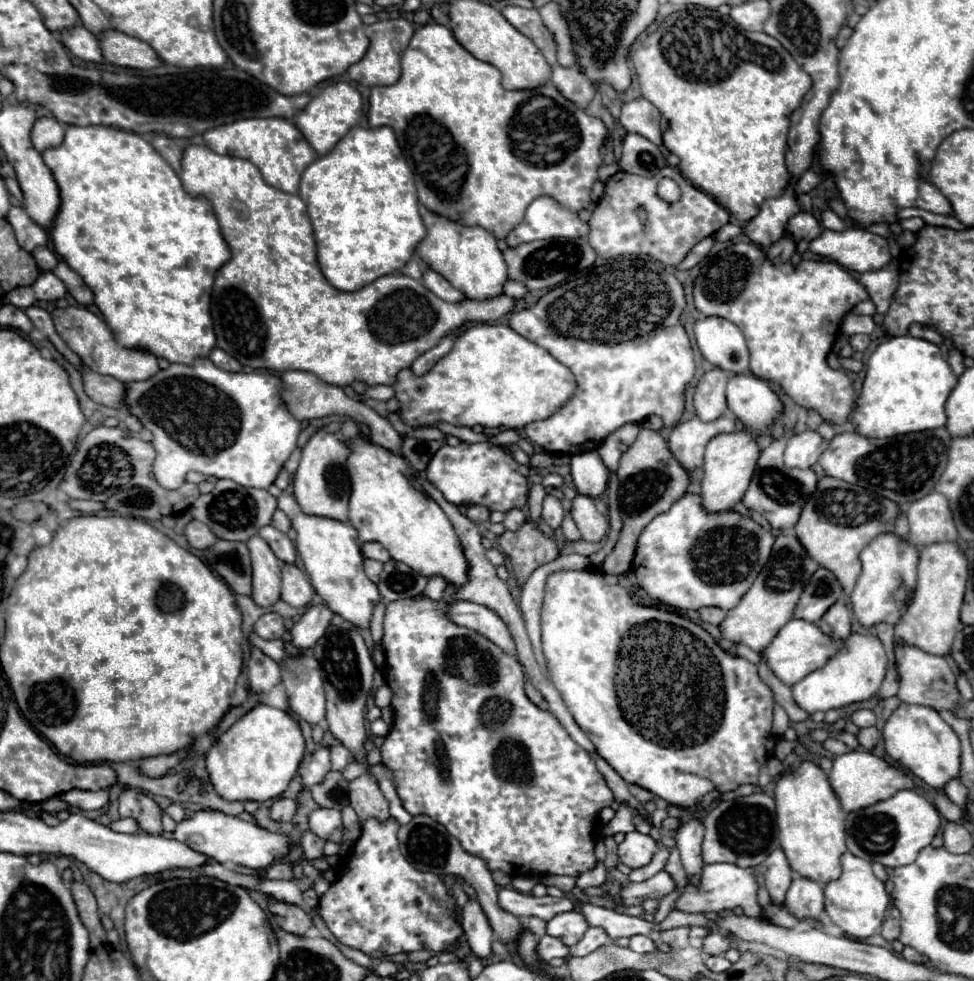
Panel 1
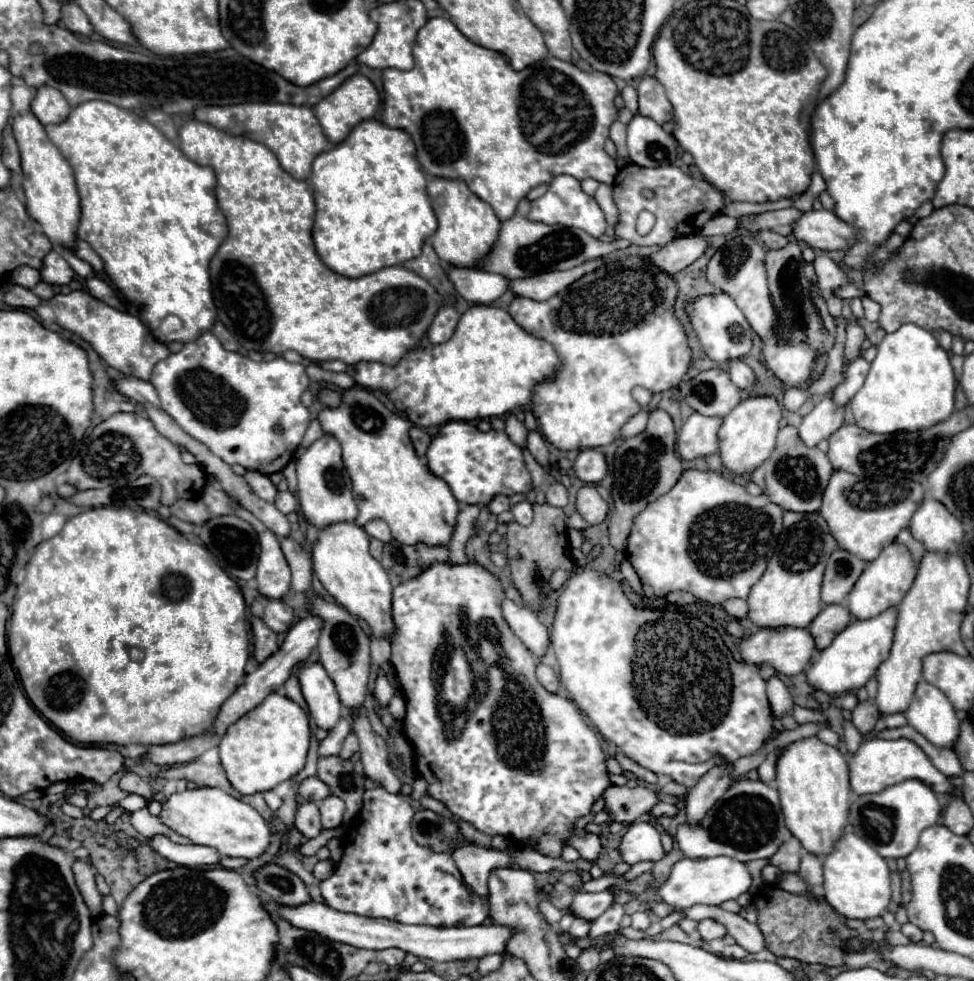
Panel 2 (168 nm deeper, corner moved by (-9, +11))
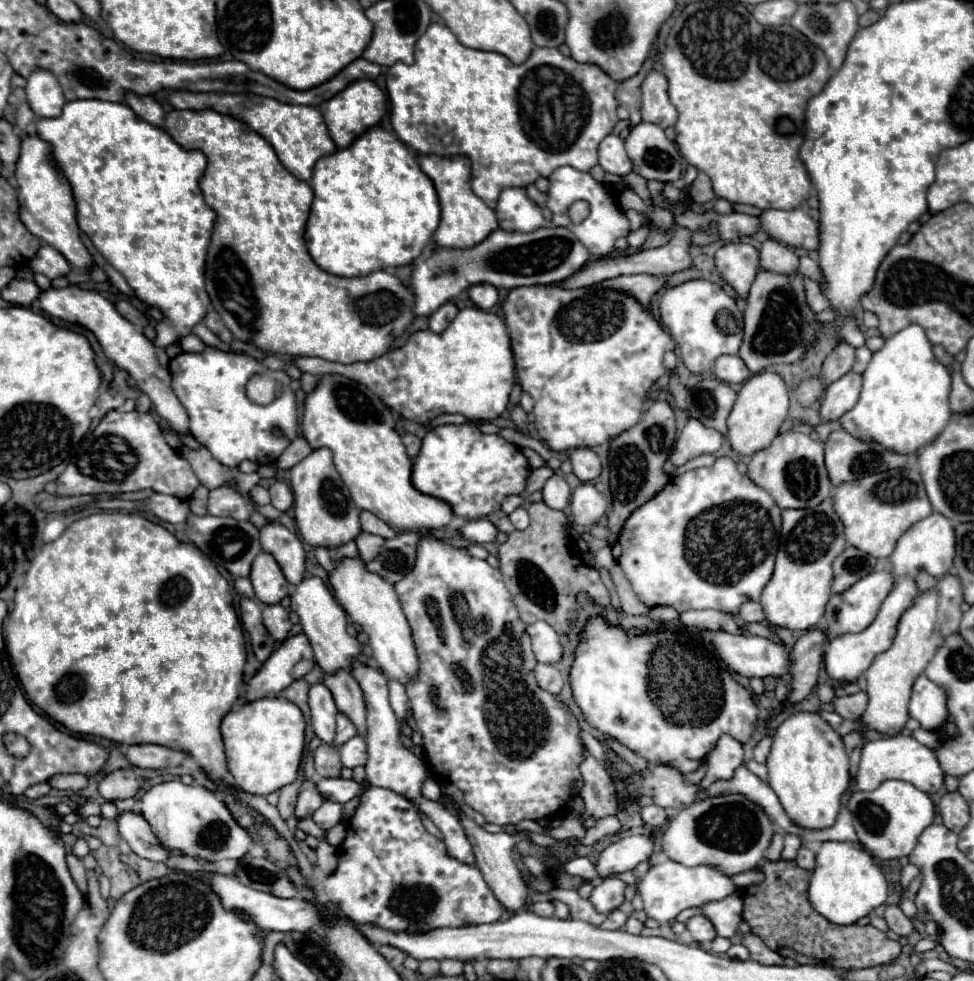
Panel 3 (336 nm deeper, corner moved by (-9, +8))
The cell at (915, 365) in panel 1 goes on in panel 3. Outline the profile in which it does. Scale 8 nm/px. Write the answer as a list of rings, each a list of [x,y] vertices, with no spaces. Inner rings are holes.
[[[909,325],[889,337],[863,373],[863,389],[857,405],[839,421],[845,431],[861,441],[875,441],[897,453],[915,453],[929,445],[949,423],[951,375],[933,355],[925,331]]]

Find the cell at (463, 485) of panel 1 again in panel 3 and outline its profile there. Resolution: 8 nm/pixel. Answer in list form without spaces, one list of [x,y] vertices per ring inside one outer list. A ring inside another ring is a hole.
[[[439,425],[421,443],[421,453],[413,461],[413,485],[425,495],[439,497],[465,519],[479,519],[499,511],[507,495],[519,495],[529,477],[523,453],[499,435],[485,435],[475,425]]]

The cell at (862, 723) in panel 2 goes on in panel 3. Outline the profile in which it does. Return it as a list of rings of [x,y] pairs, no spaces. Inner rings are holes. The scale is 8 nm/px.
[[[859,691],[855,695],[845,695],[845,697],[837,697],[833,701],[833,707],[835,707],[835,713],[839,713],[843,719],[861,719],[863,713],[865,713],[865,707],[867,707],[867,693],[865,691]]]

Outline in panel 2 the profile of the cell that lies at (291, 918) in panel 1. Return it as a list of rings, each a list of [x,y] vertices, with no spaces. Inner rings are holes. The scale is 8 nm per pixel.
[[[265,864],[253,872],[255,886],[269,894],[277,904],[297,906],[311,900],[303,880],[279,864]]]

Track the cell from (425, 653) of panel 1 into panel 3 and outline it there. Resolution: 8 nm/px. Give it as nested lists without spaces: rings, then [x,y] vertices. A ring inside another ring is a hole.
[[[423,537],[417,547],[417,561],[415,561],[413,571],[409,571],[409,575],[405,575],[405,579],[395,583],[395,591],[397,591],[401,609],[409,621],[409,627],[413,633],[413,643],[417,649],[417,659],[419,659],[417,677],[409,679],[409,683],[405,683],[405,689],[411,699],[411,709],[415,715],[417,729],[423,735],[427,765],[437,773],[439,779],[445,779],[445,781],[453,783],[457,789],[461,789],[463,797],[465,797],[465,805],[475,809],[477,813],[481,813],[487,823],[517,825],[523,819],[539,821],[539,819],[549,819],[549,815],[555,815],[563,807],[573,807],[573,801],[579,795],[575,791],[581,791],[579,765],[581,765],[581,751],[585,751],[585,745],[581,741],[581,727],[565,703],[557,701],[551,693],[543,691],[537,685],[535,675],[533,675],[537,661],[531,651],[531,641],[529,641],[529,635],[525,633],[523,621],[517,615],[513,599],[503,583],[501,571],[493,569],[483,559],[467,555],[465,549],[455,549],[455,547],[449,547],[449,545],[433,539],[433,537]]]

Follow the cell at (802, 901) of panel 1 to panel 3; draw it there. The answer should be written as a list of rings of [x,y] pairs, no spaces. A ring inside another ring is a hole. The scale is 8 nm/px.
[[[801,847],[801,849],[799,849],[799,853],[797,853],[795,863],[797,863],[801,869],[813,871],[813,867],[815,867],[815,853],[813,853],[813,851],[809,851],[809,849],[805,849],[805,847]]]

